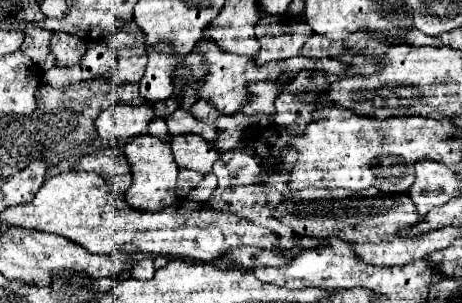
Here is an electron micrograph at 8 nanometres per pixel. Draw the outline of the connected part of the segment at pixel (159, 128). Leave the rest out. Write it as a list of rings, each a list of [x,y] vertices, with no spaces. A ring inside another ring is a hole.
[[[155,118],[155,120],[151,120],[147,132],[149,132],[149,134],[155,134],[157,138],[167,138],[167,142],[171,140],[171,136],[167,134],[167,124],[165,124],[163,118]]]

